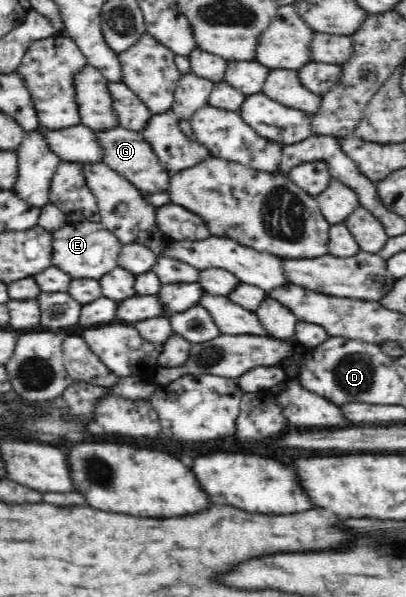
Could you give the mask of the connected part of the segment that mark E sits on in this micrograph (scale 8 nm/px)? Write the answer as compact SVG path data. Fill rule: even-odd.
M81 221L80 223L67 224L55 230L51 238L51 265L61 269L71 277L71 280L100 278L118 266L118 258L122 242L101 222Z

